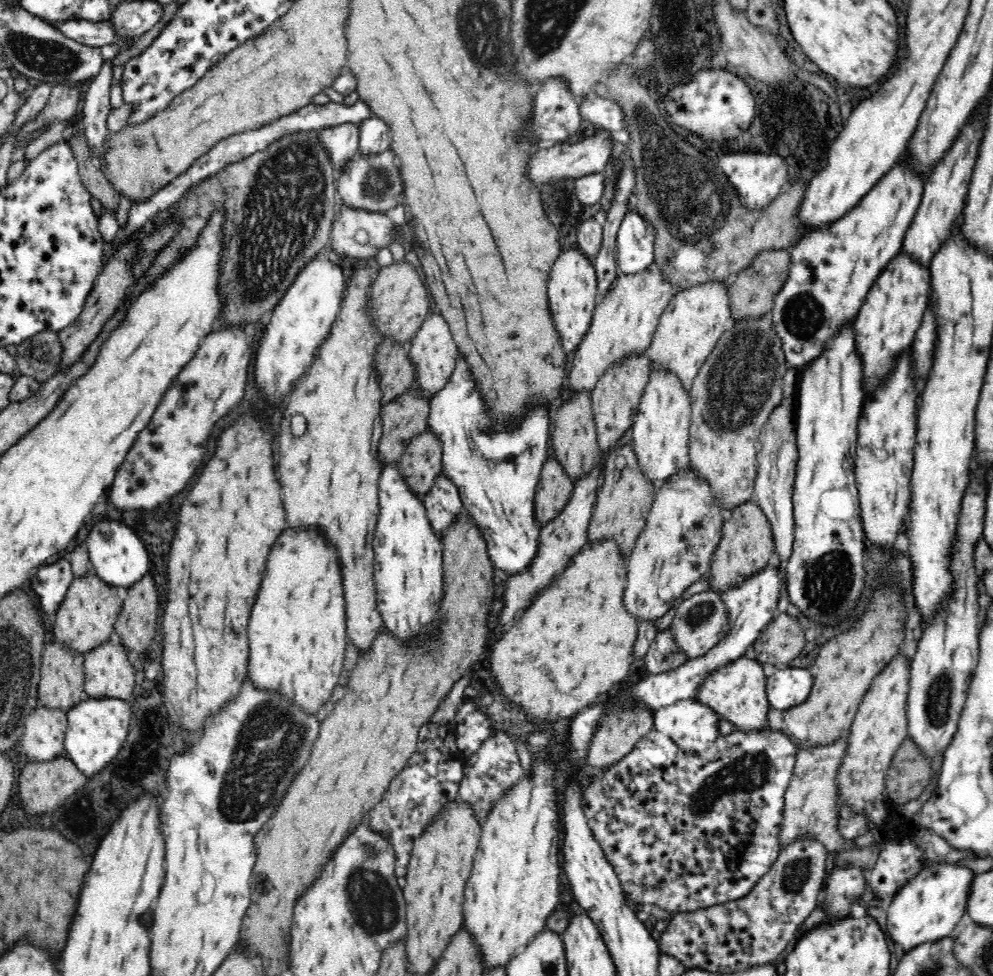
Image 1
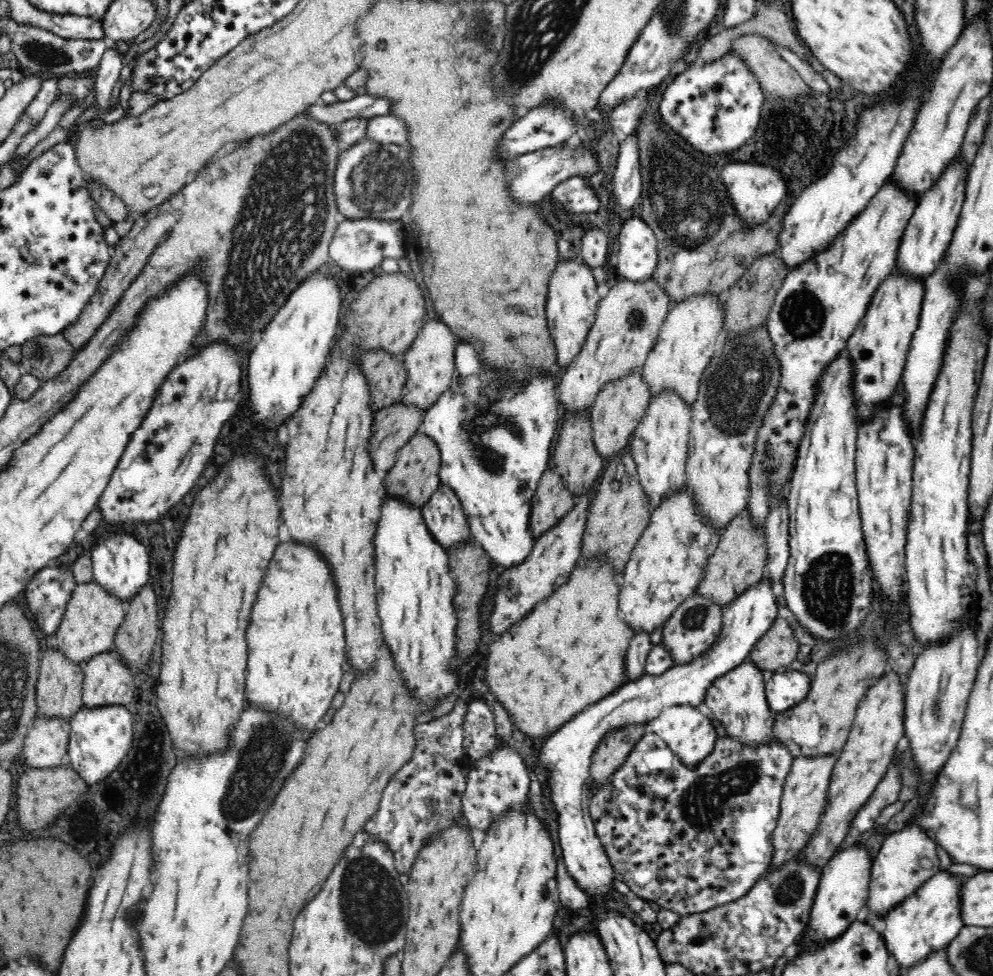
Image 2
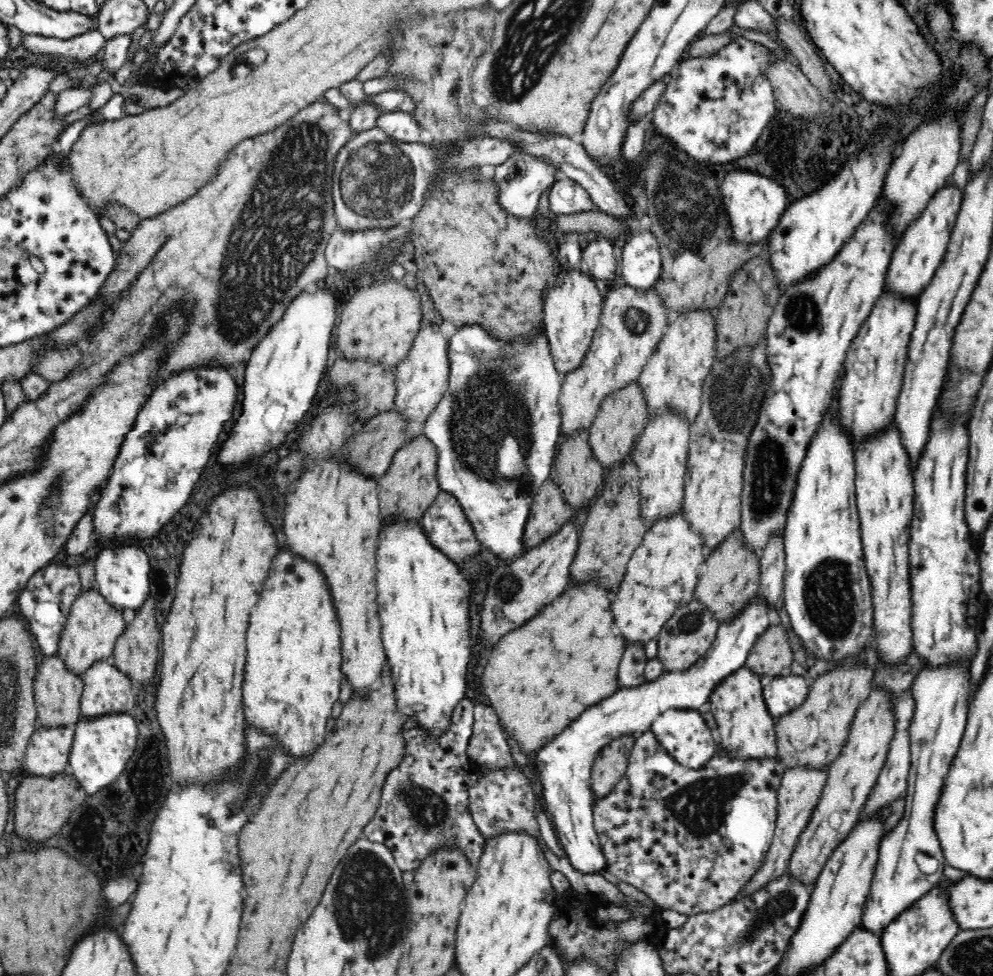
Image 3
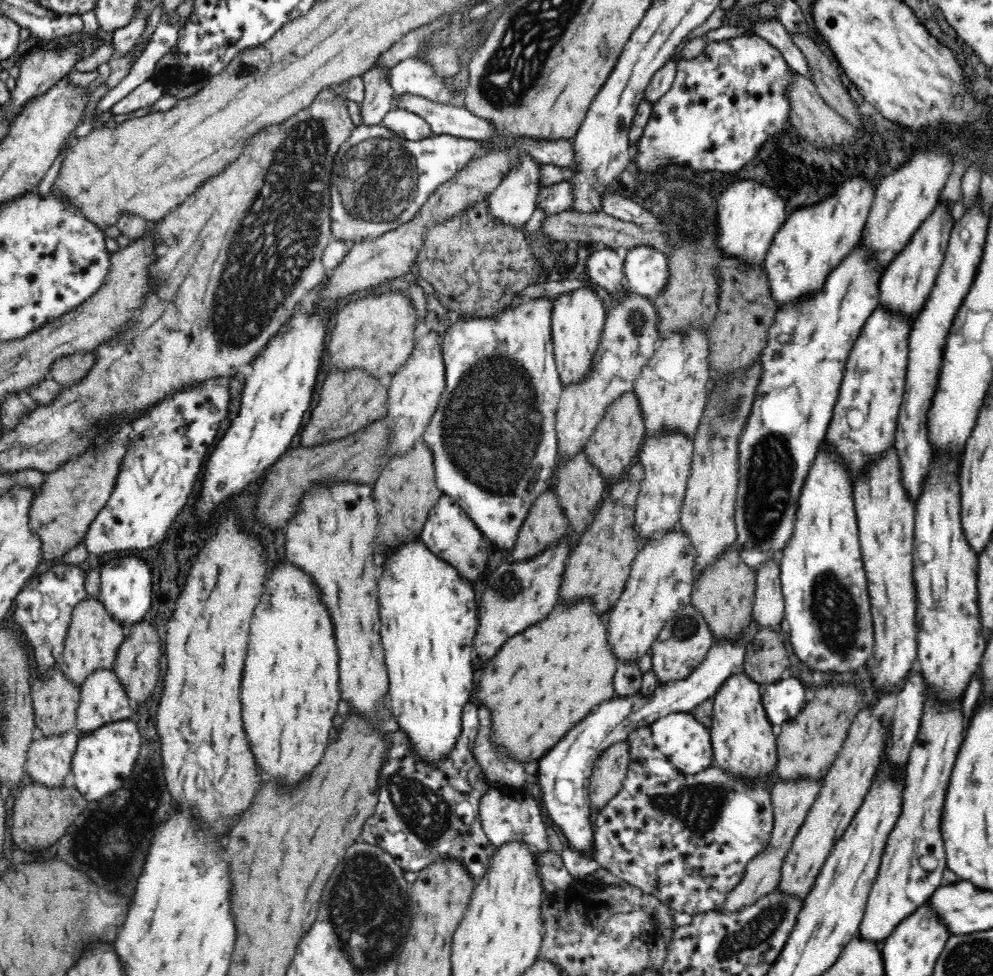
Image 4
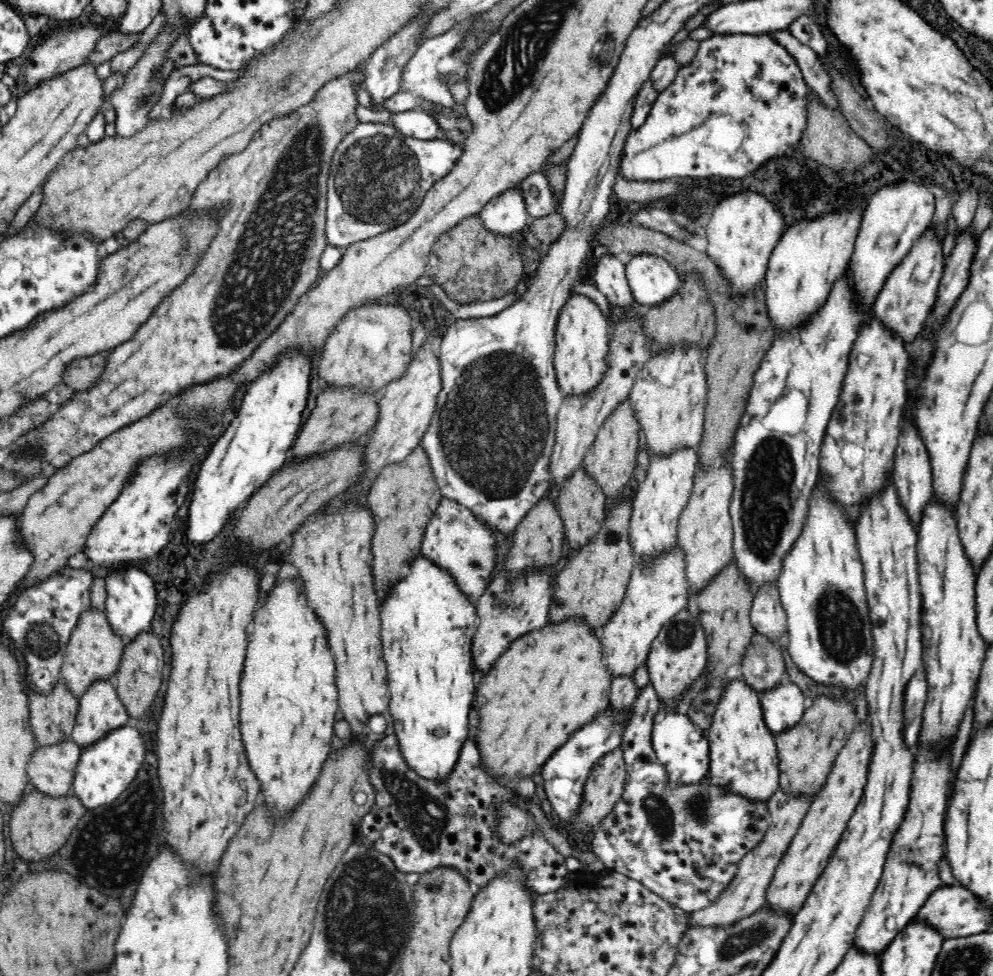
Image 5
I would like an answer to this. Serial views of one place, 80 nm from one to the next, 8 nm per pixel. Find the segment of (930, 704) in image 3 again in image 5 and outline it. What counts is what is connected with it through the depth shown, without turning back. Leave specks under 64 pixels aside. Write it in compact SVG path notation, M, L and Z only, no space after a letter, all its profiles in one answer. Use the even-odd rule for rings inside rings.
M955 736L952 740L946 740L946 744L940 742L938 748L918 742L912 751L914 764L905 818L894 834L881 882L855 932L854 944L866 953L880 957L894 936L917 916L926 899L942 887L939 866L946 857L944 826L949 782L952 779L954 741Z

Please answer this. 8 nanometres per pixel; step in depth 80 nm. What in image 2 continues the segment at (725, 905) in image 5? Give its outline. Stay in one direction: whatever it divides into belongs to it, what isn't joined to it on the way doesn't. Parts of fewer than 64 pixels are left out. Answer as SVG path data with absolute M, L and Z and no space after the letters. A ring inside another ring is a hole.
M832 752L794 758L781 796L780 814L772 839L774 840L774 860L769 868L776 868L791 860L810 844L811 838L820 832L829 799L830 779L838 757L839 752Z

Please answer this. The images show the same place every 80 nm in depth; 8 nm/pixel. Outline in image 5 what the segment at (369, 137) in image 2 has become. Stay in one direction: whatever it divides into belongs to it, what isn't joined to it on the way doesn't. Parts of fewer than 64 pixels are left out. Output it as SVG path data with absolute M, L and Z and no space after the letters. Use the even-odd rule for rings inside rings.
M417 108L403 111L390 112L388 123L404 136L416 140L435 140L443 134L438 129L438 123L424 111Z

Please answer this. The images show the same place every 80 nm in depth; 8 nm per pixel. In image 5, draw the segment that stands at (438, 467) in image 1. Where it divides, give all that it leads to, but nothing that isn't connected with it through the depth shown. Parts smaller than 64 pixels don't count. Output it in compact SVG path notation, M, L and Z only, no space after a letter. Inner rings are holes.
M421 444L402 460L384 466L366 494L367 507L375 518L375 533L372 537L372 572L379 602L388 594L388 588L398 582L398 576L410 556L421 550L422 536L434 510L443 497L427 455Z

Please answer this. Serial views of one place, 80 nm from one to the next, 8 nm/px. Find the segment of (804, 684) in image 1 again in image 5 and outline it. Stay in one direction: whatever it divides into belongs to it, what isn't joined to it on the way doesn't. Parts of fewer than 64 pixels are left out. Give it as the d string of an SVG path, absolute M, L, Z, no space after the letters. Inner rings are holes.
M789 679L760 692L763 717L772 733L798 725L808 701L802 689Z

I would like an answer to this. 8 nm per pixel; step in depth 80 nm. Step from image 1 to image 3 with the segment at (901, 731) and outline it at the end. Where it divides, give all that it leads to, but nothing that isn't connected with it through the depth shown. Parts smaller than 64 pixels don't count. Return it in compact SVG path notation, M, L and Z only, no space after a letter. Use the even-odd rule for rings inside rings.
M874 686L868 698L858 706L844 748L828 766L829 773L824 790L811 814L810 826L796 844L788 870L794 878L806 885L815 885L832 852L850 836L850 832L860 820L860 812L877 783L895 735L894 699L896 700L893 688Z

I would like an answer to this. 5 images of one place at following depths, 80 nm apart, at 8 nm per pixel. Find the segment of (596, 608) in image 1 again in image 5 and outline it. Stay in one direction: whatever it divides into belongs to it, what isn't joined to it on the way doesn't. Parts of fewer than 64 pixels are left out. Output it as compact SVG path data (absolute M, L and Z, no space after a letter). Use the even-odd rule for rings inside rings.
M570 618L570 620L560 622L560 624L546 624L544 628L536 630L536 632L530 632L524 638L518 638L514 644L510 644L510 648L504 650L502 656L492 664L492 668L486 670L475 692L475 708L479 712L480 717L480 726L477 726L475 738L479 752L482 752L482 756L484 756L484 766L492 768L492 772L496 772L496 776L516 778L516 776L530 776L530 774L534 774L568 740L572 732L582 728L586 722L590 722L594 716L598 716L606 706L609 706L612 676L609 668L604 663L600 632L598 630L596 632L598 634L594 634L594 630L590 630L582 620L576 620L576 618Z

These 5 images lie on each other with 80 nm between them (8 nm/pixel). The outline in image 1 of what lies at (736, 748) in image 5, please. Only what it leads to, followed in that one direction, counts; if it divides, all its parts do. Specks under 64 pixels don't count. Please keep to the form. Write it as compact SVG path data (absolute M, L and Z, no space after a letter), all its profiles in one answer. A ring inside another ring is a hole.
M742 654L736 661L712 670L698 686L696 699L707 704L720 716L730 720L738 730L762 730L766 724L768 710L772 707L766 694L766 675L763 664L753 654Z

